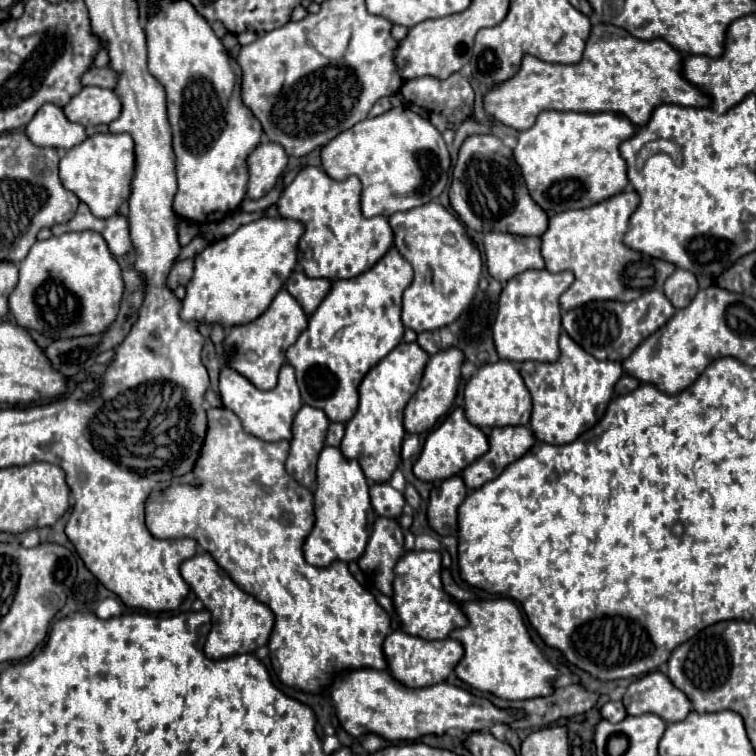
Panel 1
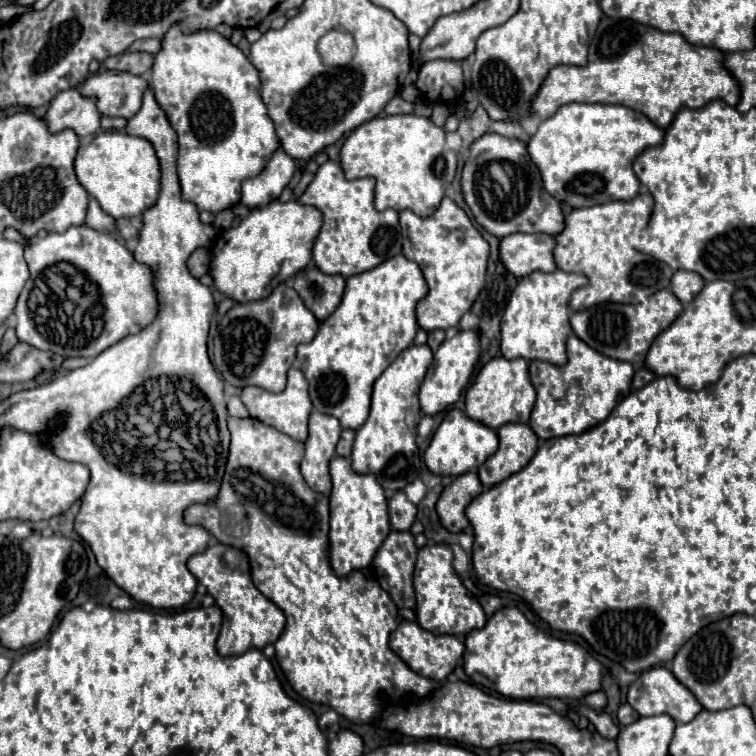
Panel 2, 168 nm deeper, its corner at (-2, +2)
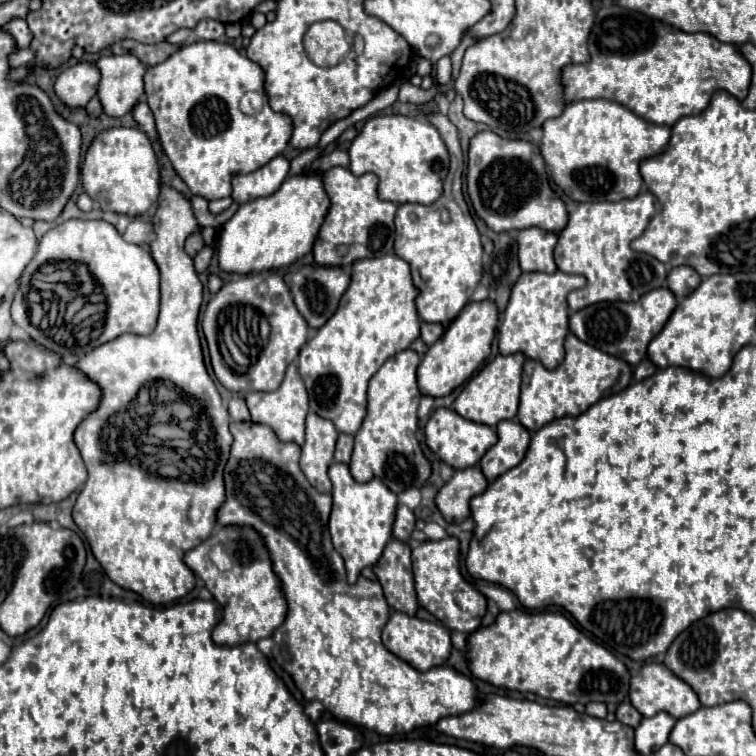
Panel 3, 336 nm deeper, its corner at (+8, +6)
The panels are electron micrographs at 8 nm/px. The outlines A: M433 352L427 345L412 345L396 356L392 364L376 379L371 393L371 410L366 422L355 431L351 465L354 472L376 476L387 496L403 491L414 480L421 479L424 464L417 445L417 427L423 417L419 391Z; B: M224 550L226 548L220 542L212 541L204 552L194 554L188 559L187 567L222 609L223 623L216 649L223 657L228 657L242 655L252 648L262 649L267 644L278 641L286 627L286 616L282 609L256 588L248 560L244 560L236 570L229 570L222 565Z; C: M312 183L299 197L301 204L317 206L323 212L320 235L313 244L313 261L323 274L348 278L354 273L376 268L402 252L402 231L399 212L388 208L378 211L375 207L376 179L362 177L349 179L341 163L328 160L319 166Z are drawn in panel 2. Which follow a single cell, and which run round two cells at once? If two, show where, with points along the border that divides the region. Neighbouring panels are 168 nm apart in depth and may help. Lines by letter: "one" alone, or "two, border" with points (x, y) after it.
A: one
B: one
C: one

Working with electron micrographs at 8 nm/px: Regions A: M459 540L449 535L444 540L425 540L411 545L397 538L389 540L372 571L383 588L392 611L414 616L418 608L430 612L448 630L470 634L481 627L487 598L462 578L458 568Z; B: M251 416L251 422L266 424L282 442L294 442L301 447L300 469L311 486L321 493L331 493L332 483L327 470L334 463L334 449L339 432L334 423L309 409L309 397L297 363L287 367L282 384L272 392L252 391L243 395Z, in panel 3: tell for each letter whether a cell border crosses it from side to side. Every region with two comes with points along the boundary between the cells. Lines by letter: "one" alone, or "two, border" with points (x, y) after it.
A: two, border (412, 545), (410, 547), (411, 571), (416, 601), (419, 607)
B: two, border (310, 410), (304, 418), (304, 440), (300, 446)

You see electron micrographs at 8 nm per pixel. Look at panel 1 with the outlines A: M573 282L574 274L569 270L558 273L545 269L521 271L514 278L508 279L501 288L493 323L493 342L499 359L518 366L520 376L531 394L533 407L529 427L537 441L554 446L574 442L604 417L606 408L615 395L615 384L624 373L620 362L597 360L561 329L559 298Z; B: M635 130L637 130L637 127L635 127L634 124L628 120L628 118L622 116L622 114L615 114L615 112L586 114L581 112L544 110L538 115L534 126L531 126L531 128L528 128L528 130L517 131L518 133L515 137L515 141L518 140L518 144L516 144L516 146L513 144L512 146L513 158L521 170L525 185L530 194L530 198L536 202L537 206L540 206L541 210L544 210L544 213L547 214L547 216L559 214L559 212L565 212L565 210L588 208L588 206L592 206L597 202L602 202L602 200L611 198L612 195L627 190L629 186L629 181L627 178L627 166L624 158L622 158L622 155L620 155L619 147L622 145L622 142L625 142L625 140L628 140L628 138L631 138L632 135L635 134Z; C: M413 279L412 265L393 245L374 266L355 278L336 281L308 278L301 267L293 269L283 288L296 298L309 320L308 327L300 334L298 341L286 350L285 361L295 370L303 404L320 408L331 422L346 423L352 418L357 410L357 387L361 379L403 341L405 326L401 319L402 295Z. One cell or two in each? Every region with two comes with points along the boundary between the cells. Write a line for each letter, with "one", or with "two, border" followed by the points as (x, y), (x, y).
A: two, border (561, 329), (557, 341), (559, 353), (554, 361), (525, 360), (517, 365)
B: one
C: two, border (331, 281), (328, 291), (321, 302), (308, 316)

